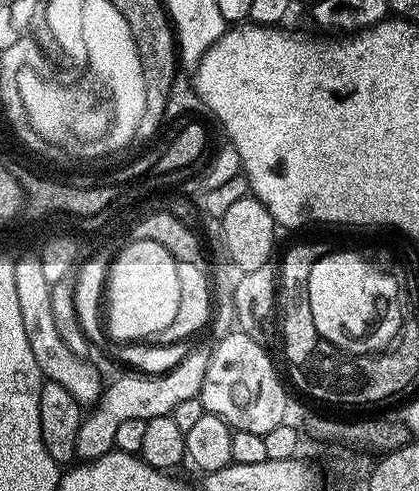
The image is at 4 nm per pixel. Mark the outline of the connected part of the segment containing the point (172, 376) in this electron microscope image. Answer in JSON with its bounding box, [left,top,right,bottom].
[77,348,208,462]

